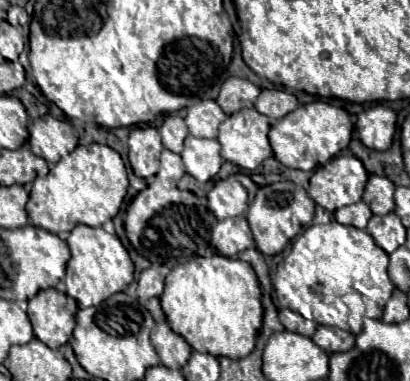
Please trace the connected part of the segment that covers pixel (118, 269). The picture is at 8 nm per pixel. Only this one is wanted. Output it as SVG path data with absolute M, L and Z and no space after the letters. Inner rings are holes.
M76 225L66 239L70 247L70 261L66 267L66 295L76 299L80 307L100 305L104 299L112 297L114 293L124 291L134 281L134 263L116 235L106 233L102 227L88 227Z

